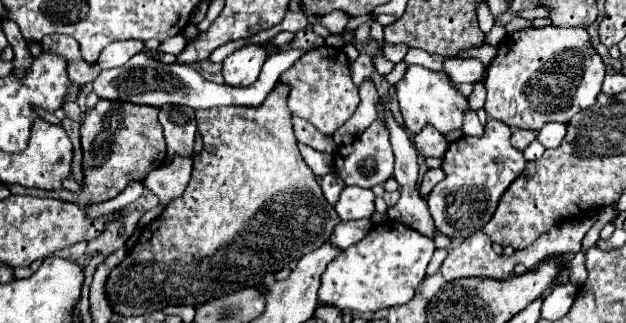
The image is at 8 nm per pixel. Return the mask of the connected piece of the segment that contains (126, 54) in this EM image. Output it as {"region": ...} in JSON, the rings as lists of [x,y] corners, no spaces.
{"region":[[[140,40],[114,42],[102,50],[100,68],[108,70],[108,68],[123,66],[136,52],[142,52],[142,50],[144,50],[144,42],[140,42]]]}

